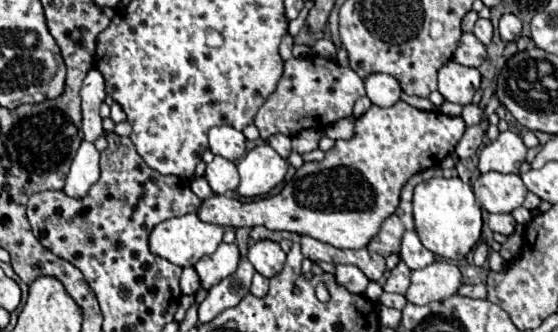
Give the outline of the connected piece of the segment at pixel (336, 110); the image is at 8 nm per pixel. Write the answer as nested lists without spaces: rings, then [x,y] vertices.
[[[315,54],[307,58],[289,58],[285,62],[285,72],[277,84],[277,90],[259,108],[255,116],[255,126],[265,142],[269,142],[269,136],[275,134],[285,134],[293,138],[307,128],[323,130],[329,124],[351,116],[353,104],[361,96],[365,96],[363,80],[351,68],[343,68],[335,60],[325,60]]]

